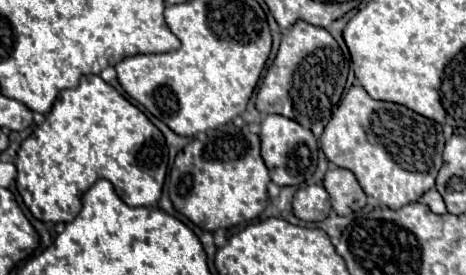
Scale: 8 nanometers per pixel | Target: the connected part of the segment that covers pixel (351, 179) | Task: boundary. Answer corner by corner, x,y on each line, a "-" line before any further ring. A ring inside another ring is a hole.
332,167
330,171
326,171
324,189
328,191
330,201
332,201
332,209
338,215
356,213
366,205
366,195
360,189
354,173
348,169

